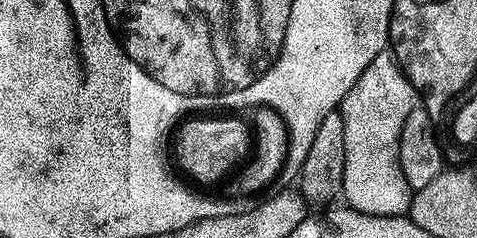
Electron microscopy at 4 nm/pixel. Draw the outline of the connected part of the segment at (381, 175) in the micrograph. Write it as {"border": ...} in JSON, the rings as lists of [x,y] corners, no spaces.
{"border":[[[389,48],[381,50],[379,56],[375,56],[375,60],[371,60],[371,64],[367,64],[367,68],[363,68],[363,72],[359,76],[359,80],[355,80],[355,84],[351,88],[351,92],[347,92],[347,96],[339,107],[343,122],[344,147],[346,149],[345,156],[345,181],[343,189],[343,198],[349,202],[348,209],[358,210],[361,214],[370,214],[376,218],[396,218],[398,216],[408,215],[409,206],[413,202],[415,191],[407,184],[407,176],[403,176],[403,168],[399,164],[399,136],[403,132],[403,120],[407,120],[407,115],[413,110],[415,105],[415,91],[413,85],[408,82],[408,78],[402,70],[400,64],[396,61],[393,51]]]}

